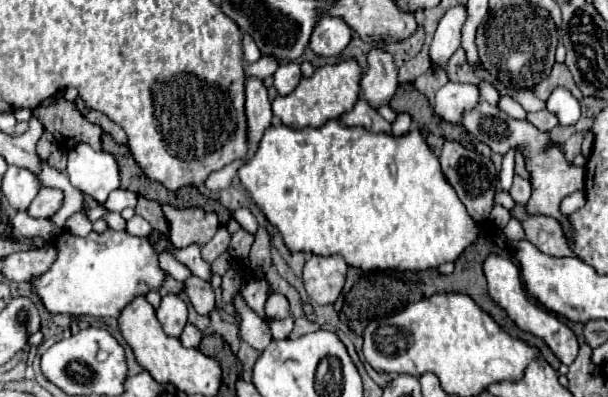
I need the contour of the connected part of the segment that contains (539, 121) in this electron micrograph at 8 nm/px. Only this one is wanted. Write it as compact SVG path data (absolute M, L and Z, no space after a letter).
M549 110L529 112L529 114L527 114L527 120L529 120L529 122L531 122L535 128L539 128L539 130L545 130L545 132L553 130L553 128L559 124L557 116L555 116L553 112L549 112Z

